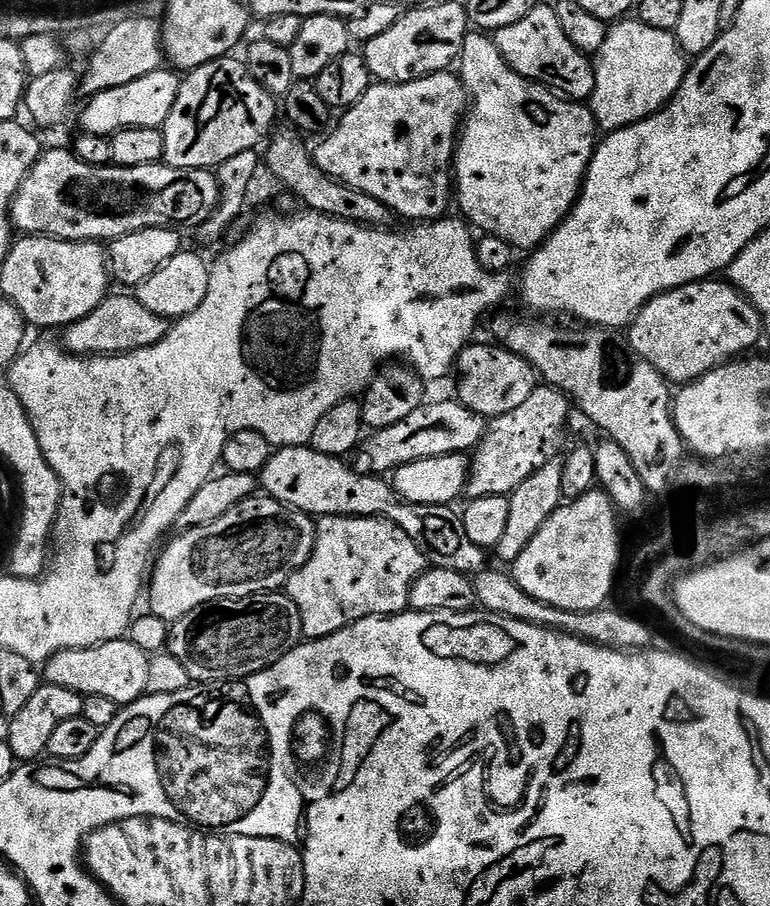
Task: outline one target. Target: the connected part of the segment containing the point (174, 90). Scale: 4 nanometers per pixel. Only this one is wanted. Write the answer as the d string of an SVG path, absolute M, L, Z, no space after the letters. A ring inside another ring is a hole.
M161 70L146 74L146 78L126 82L126 86L114 86L114 90L95 93L80 116L81 129L95 136L109 138L115 132L121 132L123 128L163 129L166 118L176 101L180 81L181 77L175 71Z

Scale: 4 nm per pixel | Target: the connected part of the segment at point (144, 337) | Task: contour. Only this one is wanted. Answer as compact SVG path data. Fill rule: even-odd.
M124 295L128 296L105 296L98 307L86 314L86 318L63 329L63 347L73 356L121 356L123 352L153 348L155 344L162 342L162 338L168 335L169 321L140 307L135 295Z

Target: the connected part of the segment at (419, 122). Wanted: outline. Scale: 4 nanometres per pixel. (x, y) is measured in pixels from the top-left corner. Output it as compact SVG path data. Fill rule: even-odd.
M451 71L435 72L429 76L423 76L422 78L411 80L405 84L376 82L373 83L371 88L366 90L366 94L362 94L362 98L358 98L358 102L354 107L347 109L347 111L341 115L344 116L341 120L339 117L339 119L335 121L334 127L323 137L325 140L322 141L317 148L314 148L314 159L316 165L318 165L327 176L341 180L343 184L349 184L354 190L362 190L362 194L370 194L370 198L378 198L378 202L382 202L387 208L391 208L397 217L405 216L408 222L438 220L447 213L444 211L447 210L448 203L451 205L454 200L454 157L456 154L456 141L465 115L466 93L464 91L464 84L461 82L459 75L453 74Z

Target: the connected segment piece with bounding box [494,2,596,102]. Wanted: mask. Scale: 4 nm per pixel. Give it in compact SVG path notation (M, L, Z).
M537 3L530 14L518 18L518 22L495 29L494 39L509 68L522 78L541 84L543 88L570 100L591 101L596 81L593 61L579 52L570 38L566 38L562 22L558 22L558 14L551 3Z

